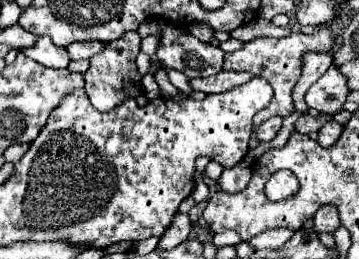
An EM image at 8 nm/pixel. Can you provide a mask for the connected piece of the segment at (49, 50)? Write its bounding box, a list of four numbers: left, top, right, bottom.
[25,37,71,69]

